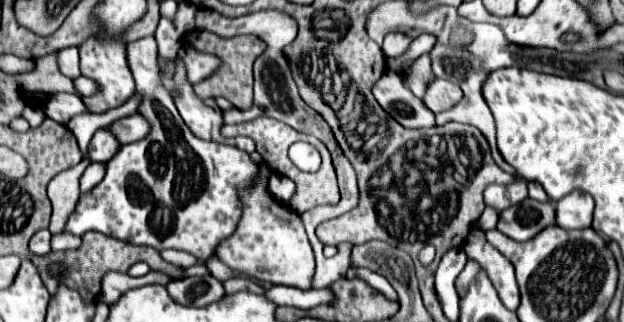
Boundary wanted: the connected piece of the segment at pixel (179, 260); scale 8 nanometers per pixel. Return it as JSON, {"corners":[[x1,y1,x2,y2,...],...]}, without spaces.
{"corners":[[167,249,167,251,161,251,161,257,173,265,179,265,183,269,187,267,193,267,193,265,205,265,205,261,193,257,191,253,185,253,185,251,173,251,173,249]]}

